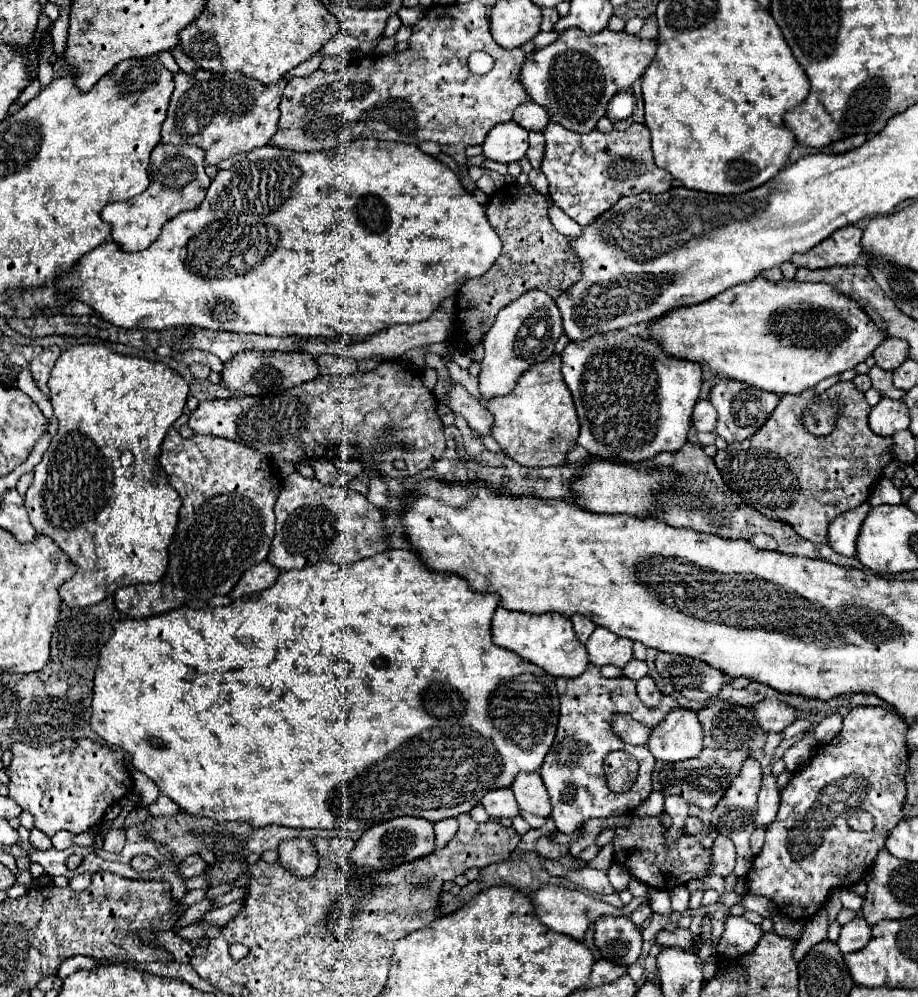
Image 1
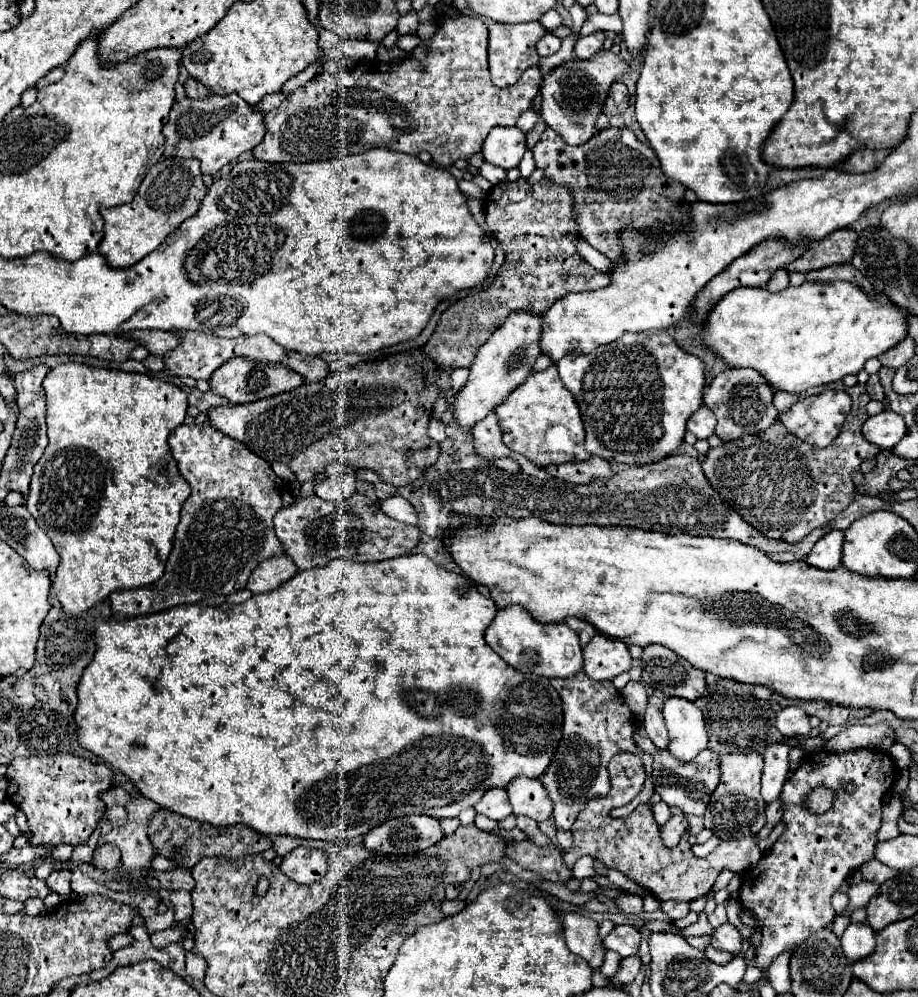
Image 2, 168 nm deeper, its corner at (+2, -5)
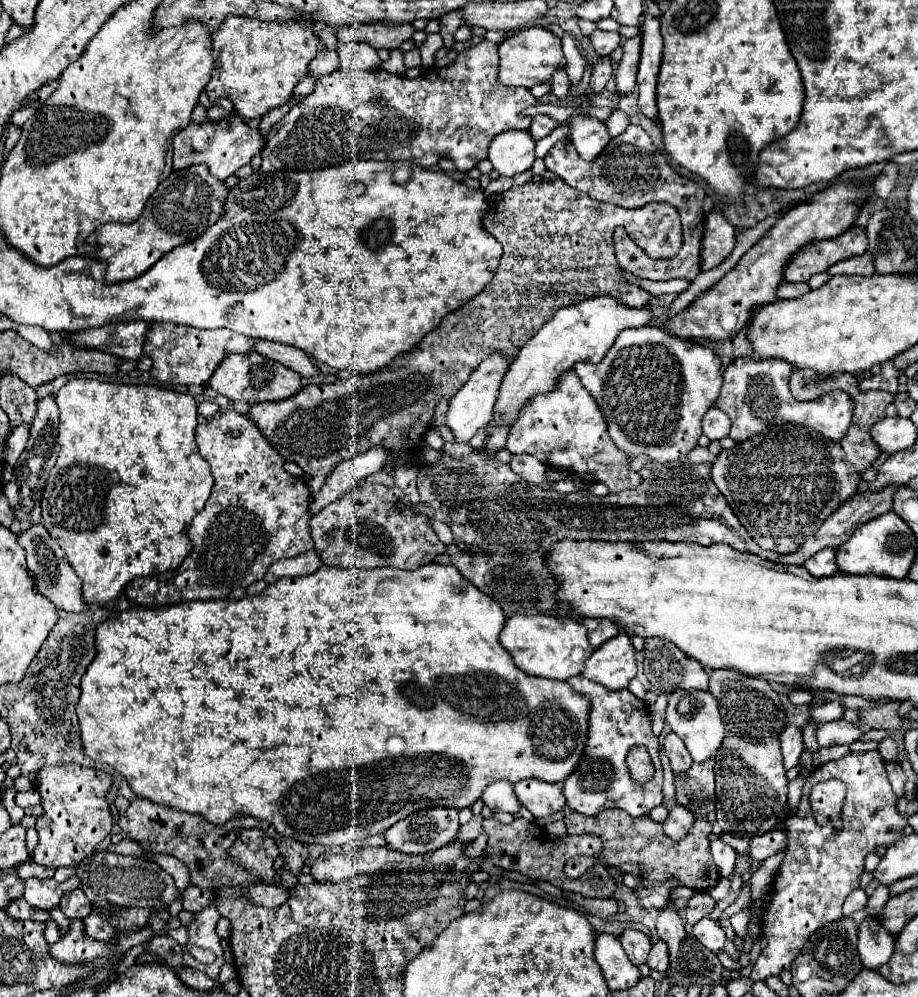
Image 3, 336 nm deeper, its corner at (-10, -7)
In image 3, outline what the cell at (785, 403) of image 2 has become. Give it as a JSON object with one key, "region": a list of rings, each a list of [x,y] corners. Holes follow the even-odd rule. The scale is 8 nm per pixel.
{"region":[[[793,367],[789,387],[791,387],[793,397],[799,401],[819,399],[821,395],[835,391],[835,389],[847,391],[847,395],[855,403],[853,421],[851,421],[851,427],[847,429],[847,437],[843,437],[839,441],[831,441],[831,439],[825,439],[823,435],[819,435],[817,431],[809,431],[803,427],[793,427],[793,431],[775,431],[775,433],[767,433],[767,435],[753,435],[751,439],[737,443],[729,451],[723,449],[717,455],[717,459],[713,463],[713,471],[711,471],[713,483],[725,495],[727,503],[731,505],[731,509],[737,515],[737,519],[741,521],[741,525],[749,531],[751,539],[761,549],[775,551],[775,553],[797,551],[797,547],[809,535],[813,535],[821,527],[821,523],[841,503],[845,503],[847,499],[851,499],[857,493],[861,475],[871,467],[871,463],[881,453],[879,447],[873,443],[869,429],[885,417],[885,407],[893,401],[893,395],[889,395],[887,391],[859,393],[857,381],[853,375],[833,375],[833,379],[817,379],[817,375],[813,375],[813,371],[797,371],[797,367]]]}

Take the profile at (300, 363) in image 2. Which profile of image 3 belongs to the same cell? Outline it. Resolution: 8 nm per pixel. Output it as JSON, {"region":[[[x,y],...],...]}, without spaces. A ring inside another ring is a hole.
{"region":[[[255,339],[253,351],[261,353],[261,355],[265,355],[265,357],[277,361],[277,363],[283,363],[285,367],[297,371],[301,377],[311,377],[311,375],[319,373],[319,369],[313,365],[313,361],[307,357],[307,353],[303,353],[303,351],[299,351],[295,347],[265,341],[265,339]]]}

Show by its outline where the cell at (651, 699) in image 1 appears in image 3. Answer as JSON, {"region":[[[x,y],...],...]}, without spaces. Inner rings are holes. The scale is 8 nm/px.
{"region":[[[669,733],[665,737],[665,753],[669,757],[669,765],[673,769],[673,775],[685,773],[693,765],[693,759],[691,759],[685,743],[675,733]]]}

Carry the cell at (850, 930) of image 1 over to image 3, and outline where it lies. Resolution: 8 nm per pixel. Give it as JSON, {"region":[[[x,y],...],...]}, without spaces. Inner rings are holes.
{"region":[[[867,917],[859,925],[859,957],[867,969],[879,969],[893,955],[895,937],[885,931],[883,923],[877,917]]]}

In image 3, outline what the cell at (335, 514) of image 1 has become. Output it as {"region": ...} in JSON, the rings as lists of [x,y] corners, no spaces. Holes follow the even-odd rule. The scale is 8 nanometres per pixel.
{"region":[[[361,483],[357,491],[349,491],[345,499],[337,499],[337,503],[329,503],[323,511],[311,517],[311,535],[315,541],[315,551],[321,561],[329,567],[357,567],[357,569],[373,569],[373,567],[397,567],[413,571],[421,565],[433,563],[437,555],[445,551],[445,545],[435,535],[429,517],[413,511],[403,505],[401,499],[393,499],[393,491],[383,483]]]}

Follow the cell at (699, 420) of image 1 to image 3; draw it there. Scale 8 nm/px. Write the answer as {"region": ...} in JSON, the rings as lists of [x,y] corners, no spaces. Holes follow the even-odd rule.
{"region":[[[711,407],[705,413],[705,417],[703,417],[703,433],[711,441],[721,441],[723,437],[729,435],[729,429],[731,429],[731,421],[723,411],[719,411],[717,407]]]}

